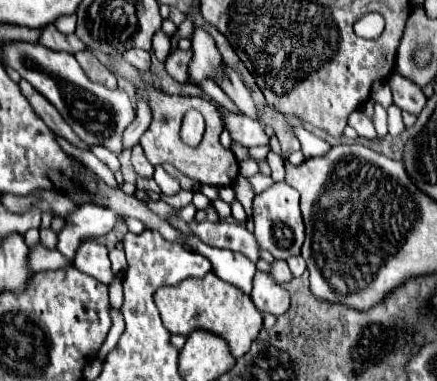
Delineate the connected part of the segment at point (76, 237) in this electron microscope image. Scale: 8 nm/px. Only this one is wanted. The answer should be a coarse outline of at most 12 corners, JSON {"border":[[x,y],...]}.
{"border":[[79,205],[57,233],[57,251],[73,259],[85,239],[109,233],[125,219],[131,233],[139,219],[97,205]]}

